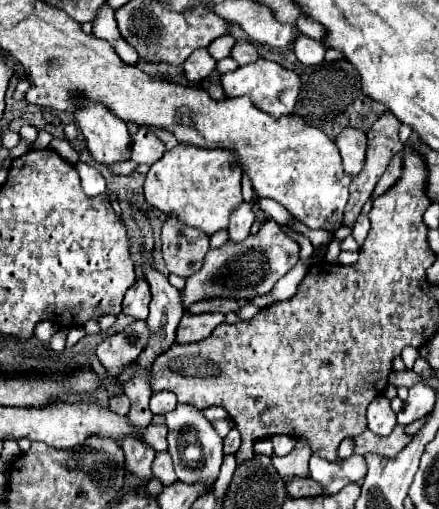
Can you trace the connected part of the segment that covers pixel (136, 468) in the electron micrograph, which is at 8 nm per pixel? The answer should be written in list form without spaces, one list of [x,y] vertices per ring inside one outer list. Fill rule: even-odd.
[[[130,436],[124,438],[120,442],[120,446],[122,446],[124,454],[126,454],[126,470],[130,474],[138,476],[140,480],[148,482],[152,478],[150,466],[152,466],[152,460],[154,460],[156,452],[152,452],[152,448],[146,446],[144,442],[140,442],[136,438],[130,438]]]

